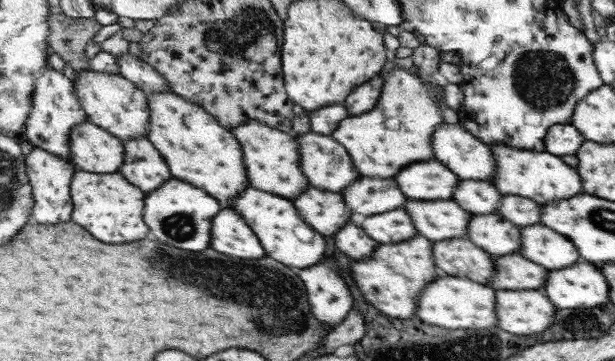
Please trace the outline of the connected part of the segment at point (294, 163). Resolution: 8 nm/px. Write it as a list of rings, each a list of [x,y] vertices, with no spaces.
[[[252,120],[232,128],[245,152],[245,166],[248,167],[250,185],[288,200],[298,199],[312,187],[309,177],[301,167],[300,143],[296,134],[280,131],[260,120]]]

